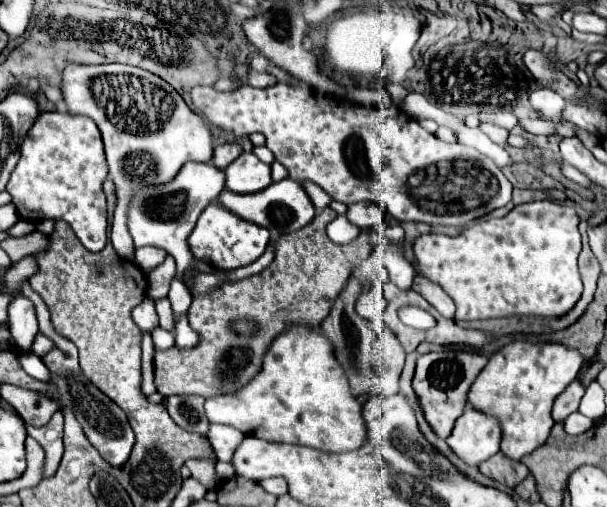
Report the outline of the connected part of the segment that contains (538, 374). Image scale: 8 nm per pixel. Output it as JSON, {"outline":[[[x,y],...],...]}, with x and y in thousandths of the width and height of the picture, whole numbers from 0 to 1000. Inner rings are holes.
{"outline":[[[842,673],[815,692],[796,732],[773,767],[773,795],[812,822],[822,822],[829,842],[825,890],[855,909],[881,882],[901,870],[908,842],[911,791],[951,744],[960,720],[960,700],[921,673]]]}

